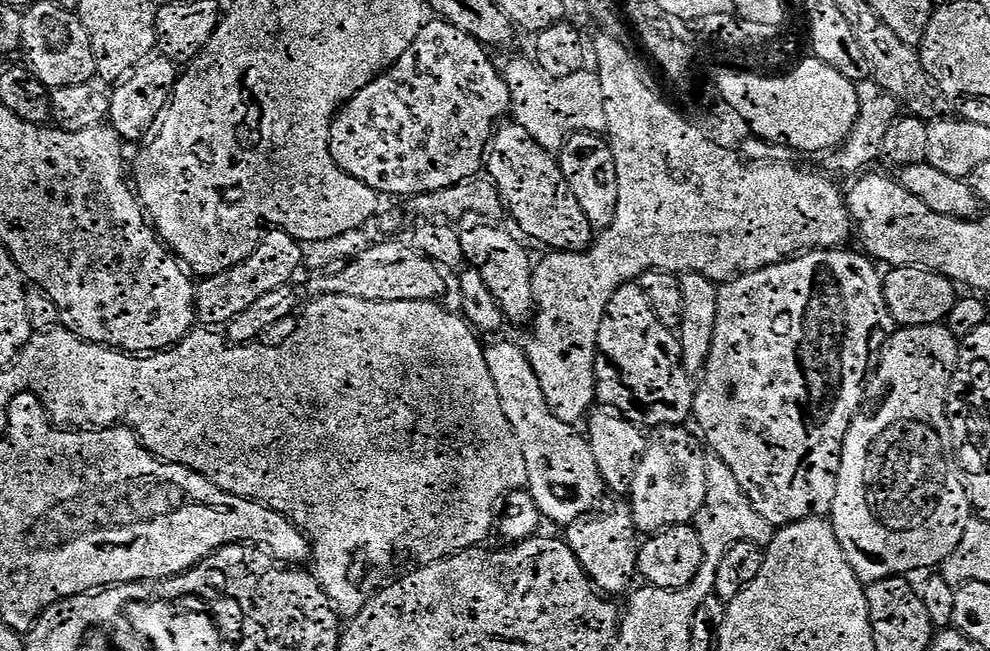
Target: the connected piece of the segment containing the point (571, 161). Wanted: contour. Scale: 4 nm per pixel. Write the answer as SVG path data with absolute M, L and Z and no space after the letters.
M573 132L565 139L564 147L559 149L558 159L560 168L579 198L580 205L586 210L593 229L603 230L610 227L616 217L620 197L620 183L616 177L616 159L611 143L603 135L594 132Z

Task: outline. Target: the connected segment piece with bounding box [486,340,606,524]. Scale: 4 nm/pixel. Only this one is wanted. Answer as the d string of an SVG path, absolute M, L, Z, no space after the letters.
M504 340L493 348L489 347L486 355L502 410L526 458L526 488L532 491L532 500L537 508L535 511L556 524L563 520L576 522L587 517L593 511L592 503L606 492L591 444L581 433L580 436L576 433L573 425L562 422L552 413L546 402L546 394L542 394L542 382L538 382L538 374L534 374L534 366L523 347Z

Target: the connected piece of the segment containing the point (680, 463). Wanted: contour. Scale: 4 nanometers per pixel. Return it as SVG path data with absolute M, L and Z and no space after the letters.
M684 426L661 427L651 437L646 454L638 466L638 474L634 474L630 507L641 533L655 534L679 524L691 525L706 502L706 452L701 441L696 441L686 429Z

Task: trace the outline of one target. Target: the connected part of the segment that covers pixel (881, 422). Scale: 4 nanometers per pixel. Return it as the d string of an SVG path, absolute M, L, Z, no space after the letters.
M943 323L927 324L917 328L900 328L896 330L896 333L885 342L884 346L878 368L878 378L887 386L888 393L885 394L884 401L877 406L876 413L868 414L867 423L860 423L858 426L852 424L846 434L844 445L842 446L840 469L838 470L838 490L834 494L834 506L830 513L832 528L836 531L836 537L842 546L842 550L847 554L854 574L865 585L885 580L891 576L901 576L907 573L906 570L932 567L935 569L943 564L944 560L962 542L968 524L974 520L972 498L968 494L965 477L962 475L957 457L954 455L954 428L950 423L950 392L948 396L948 386L950 390L950 385L954 380L954 373L958 368L960 358L958 337L953 334L951 328Z

